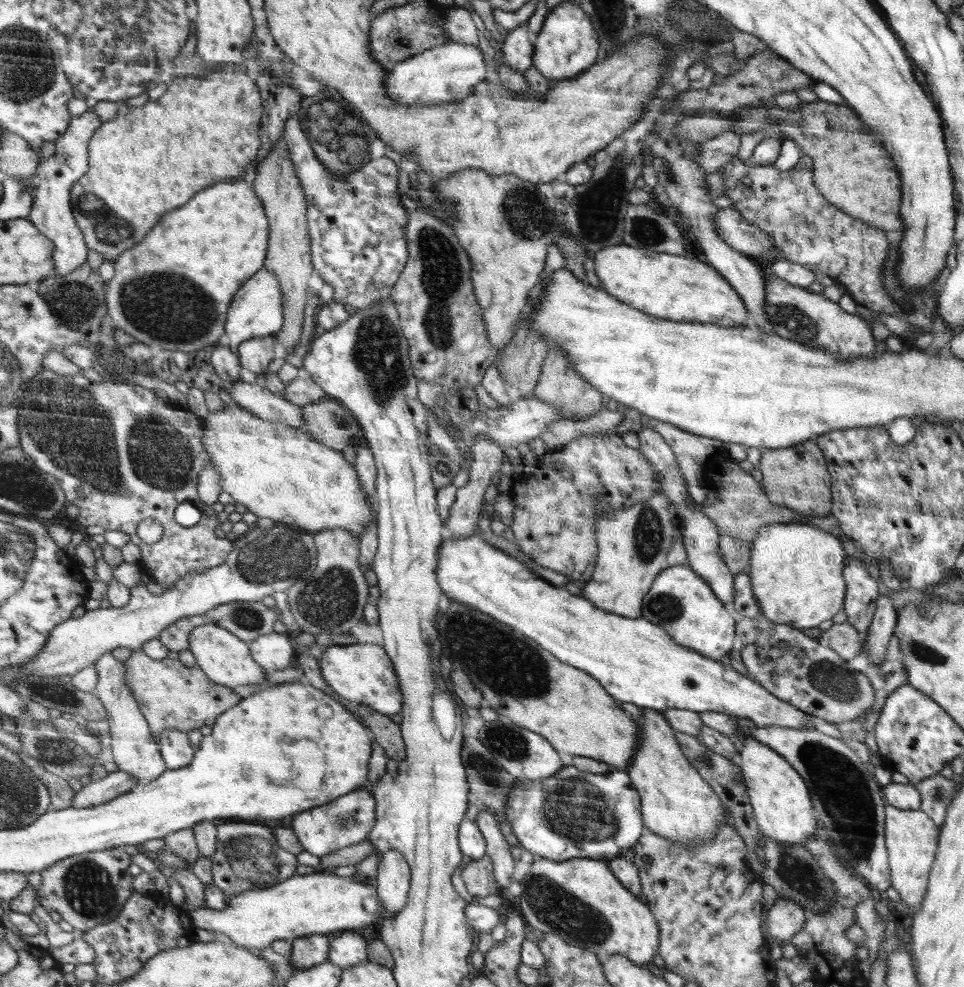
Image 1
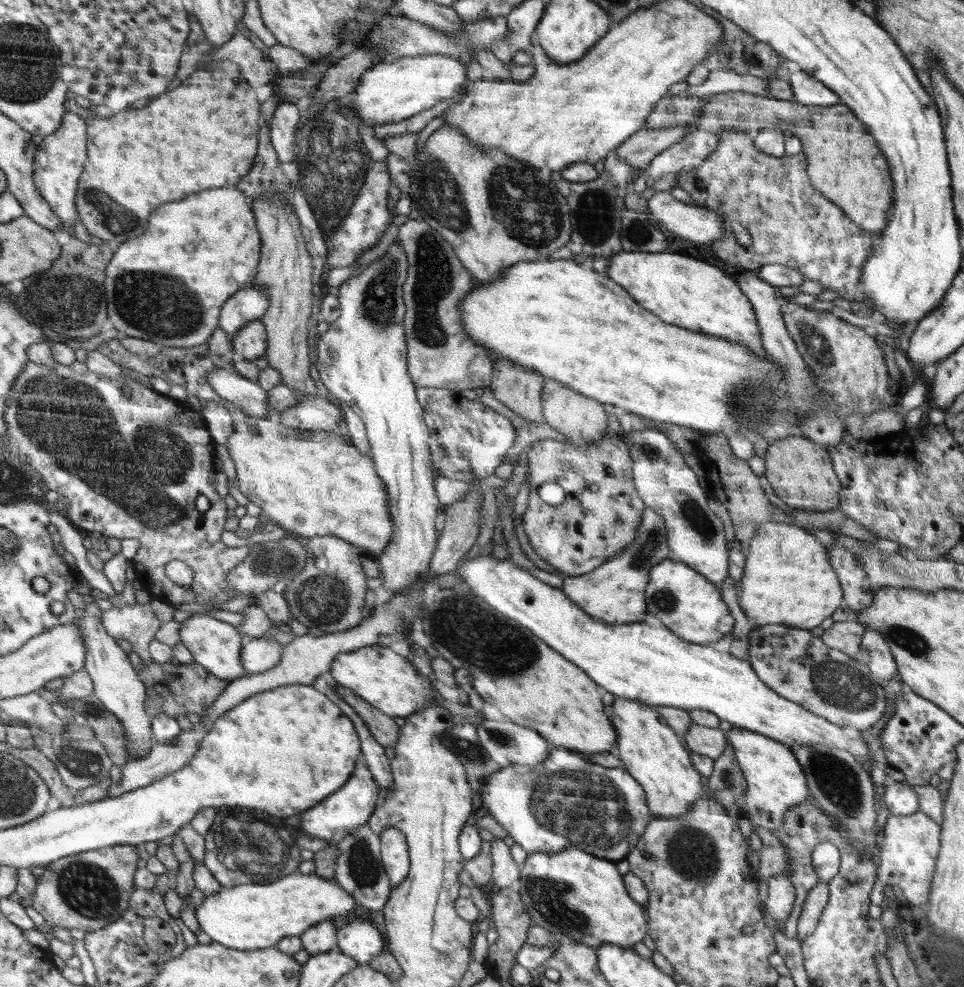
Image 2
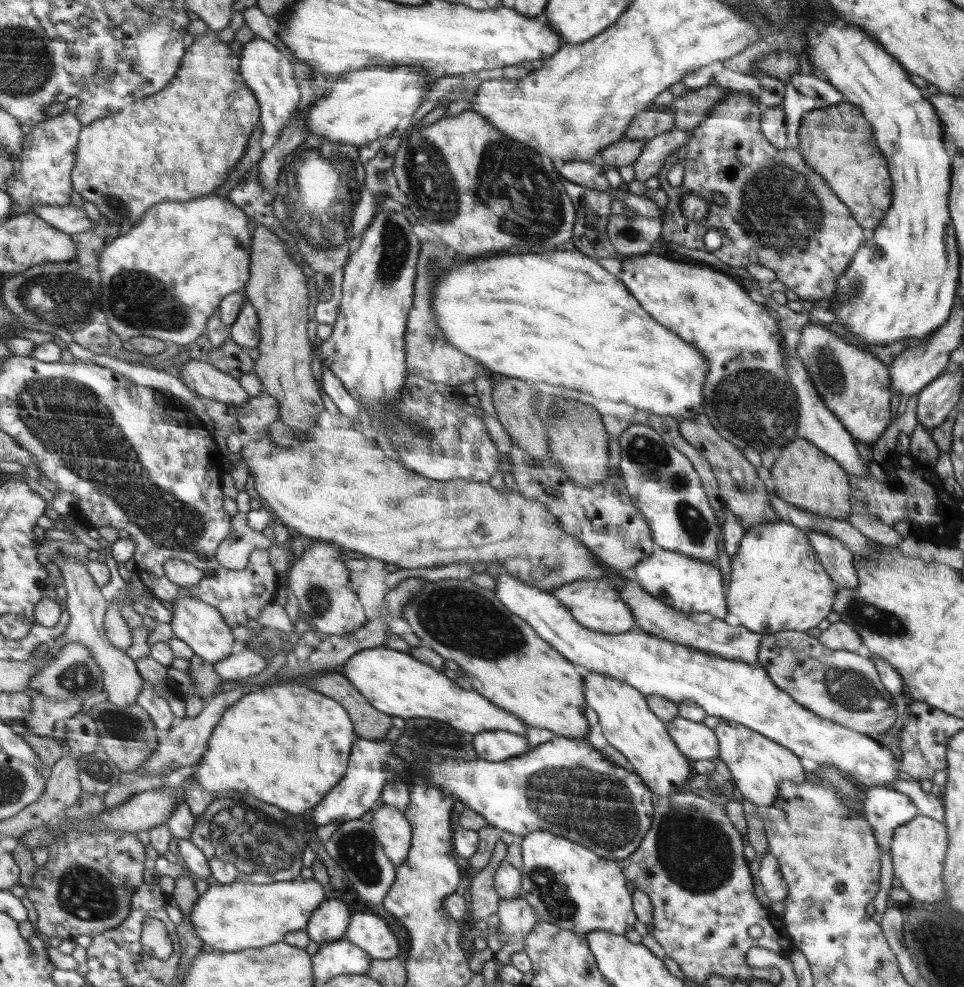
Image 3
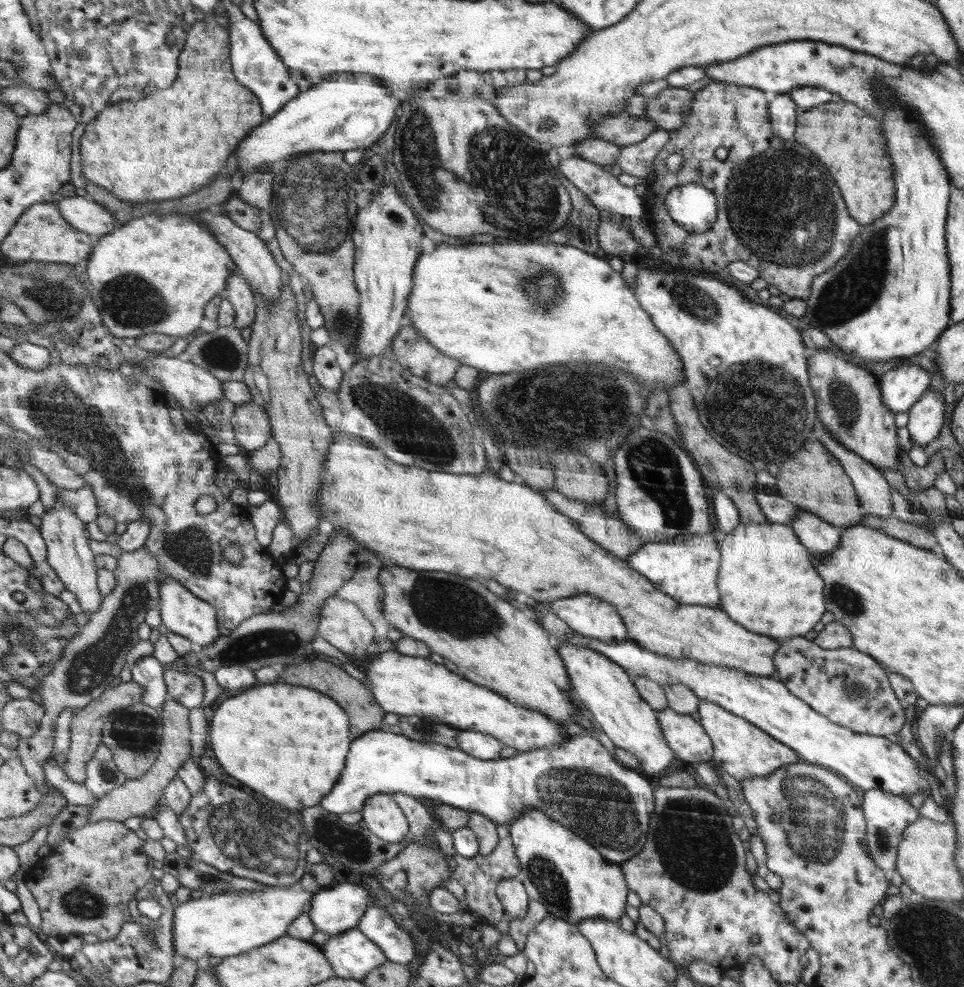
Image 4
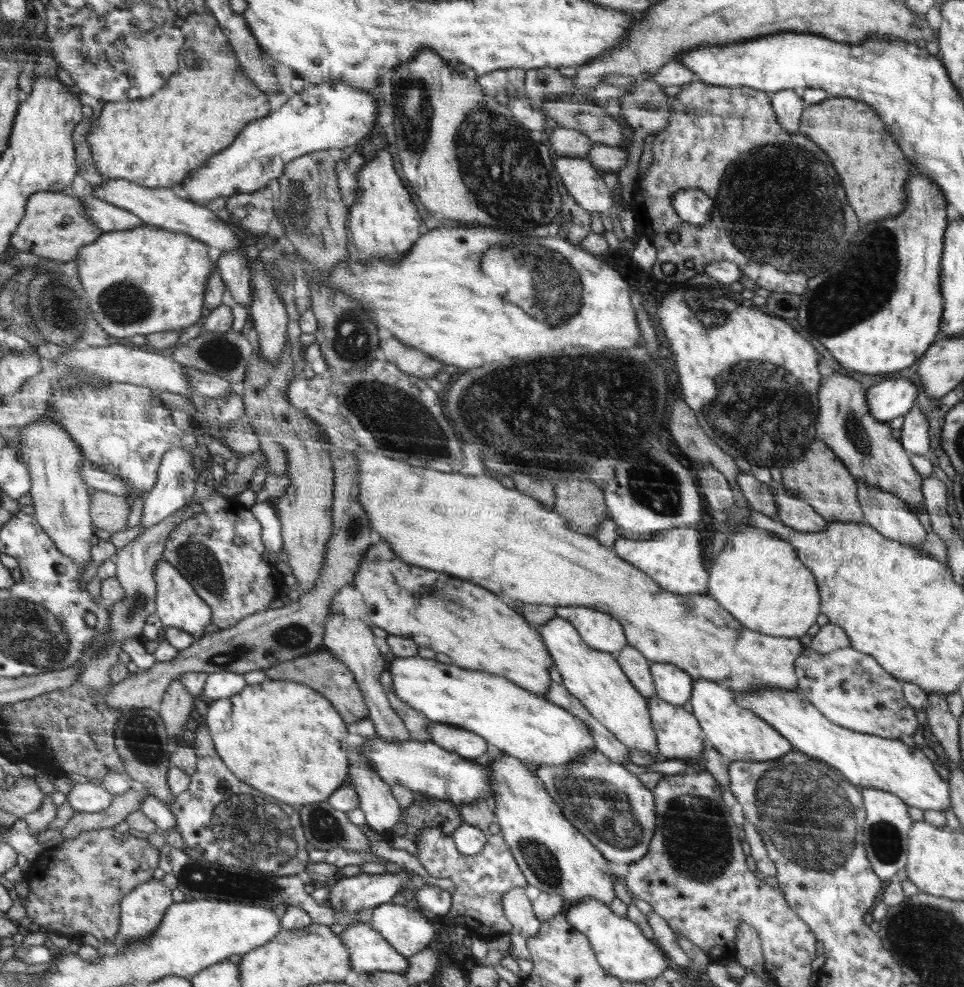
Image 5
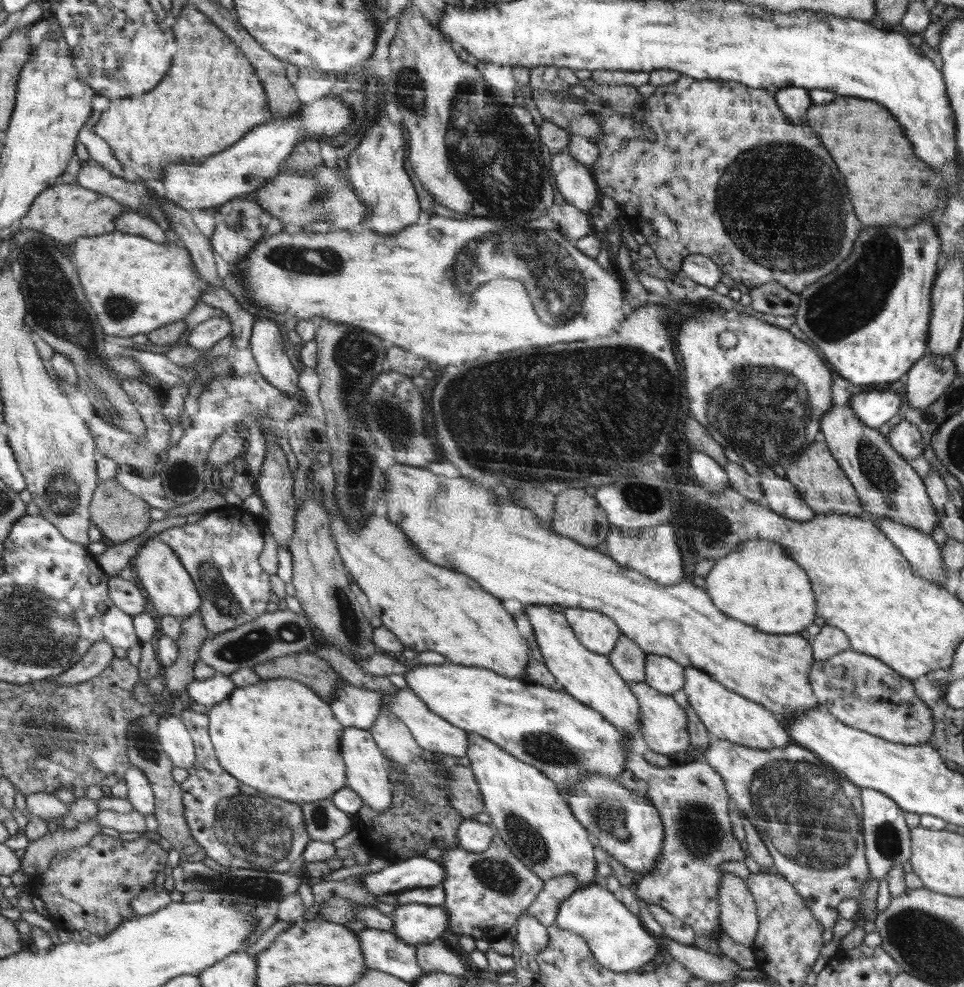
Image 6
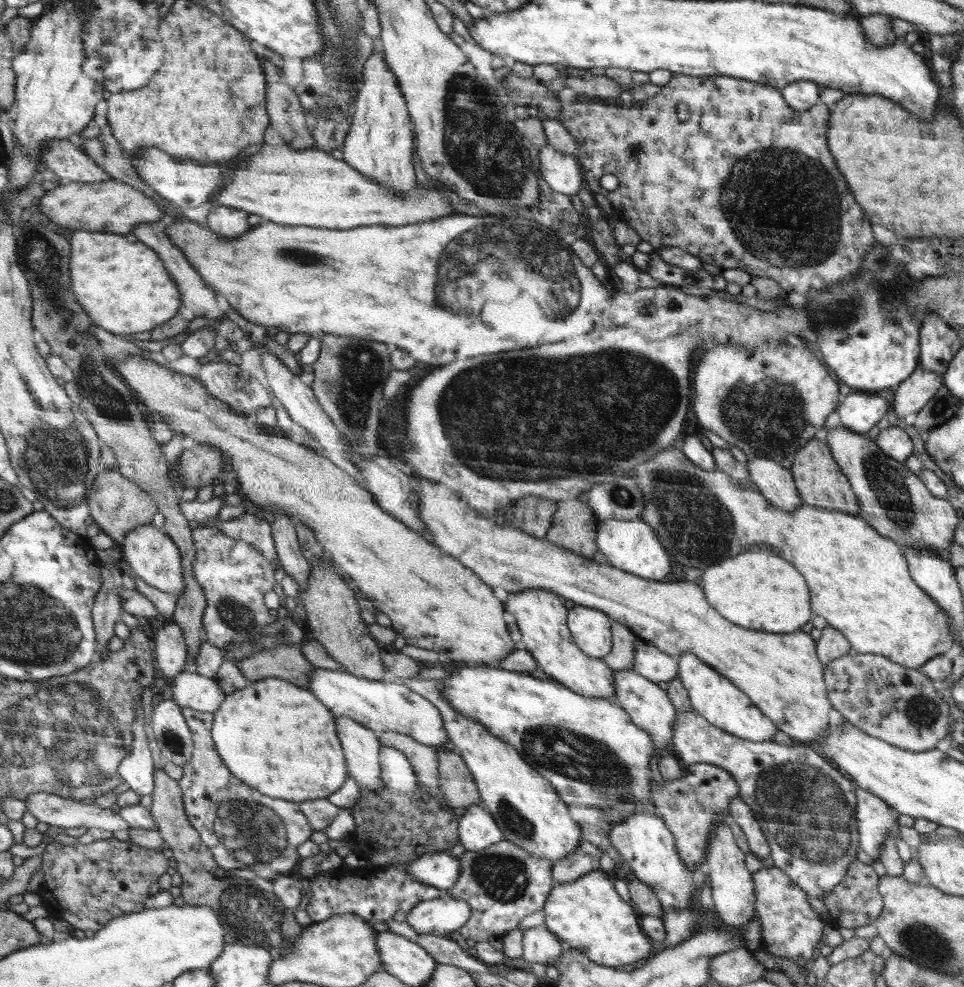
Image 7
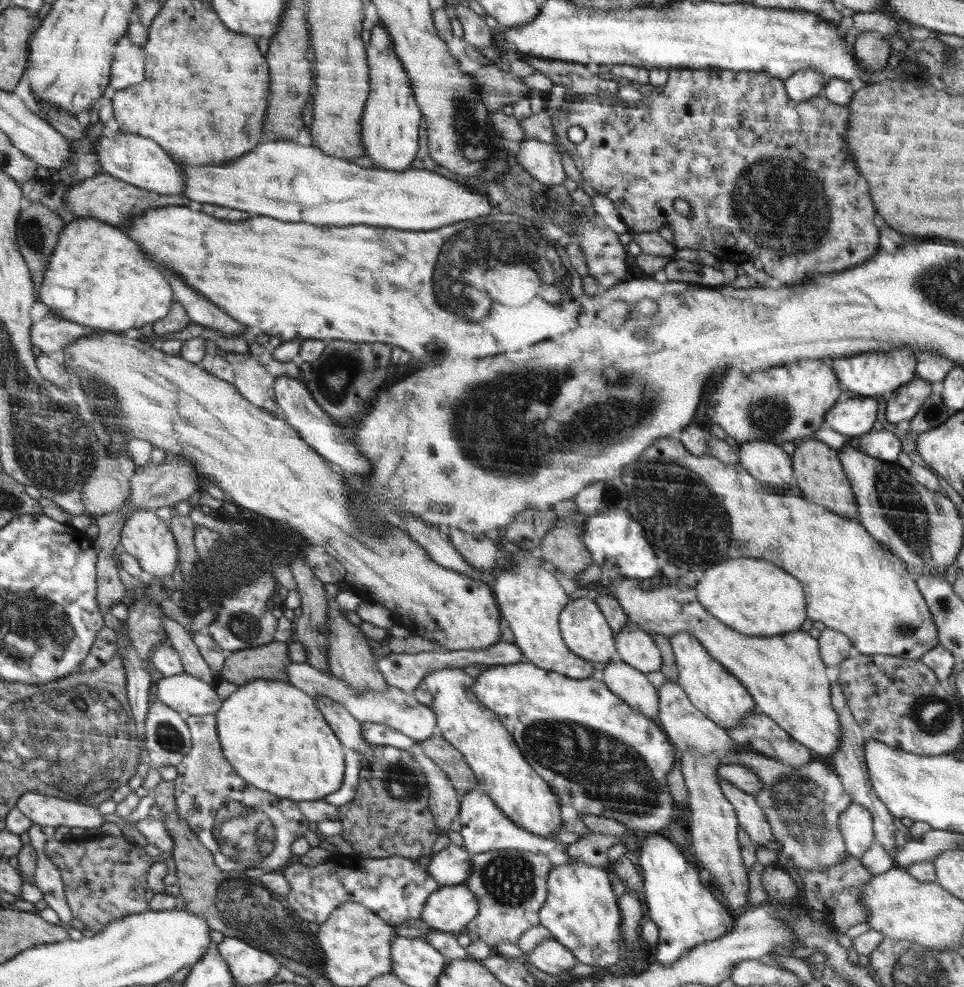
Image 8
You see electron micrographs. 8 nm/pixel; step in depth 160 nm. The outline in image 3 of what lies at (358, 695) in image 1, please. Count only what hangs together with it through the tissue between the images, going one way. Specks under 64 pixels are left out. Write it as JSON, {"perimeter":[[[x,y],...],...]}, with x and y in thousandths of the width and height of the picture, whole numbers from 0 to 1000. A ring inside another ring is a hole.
{"perimeter":[[[400,655],[376,658],[352,678],[390,719],[419,728],[449,727],[496,744],[506,740],[526,740],[546,746],[549,736],[538,725],[519,717],[500,702],[479,698],[460,681],[430,668],[427,664]]]}

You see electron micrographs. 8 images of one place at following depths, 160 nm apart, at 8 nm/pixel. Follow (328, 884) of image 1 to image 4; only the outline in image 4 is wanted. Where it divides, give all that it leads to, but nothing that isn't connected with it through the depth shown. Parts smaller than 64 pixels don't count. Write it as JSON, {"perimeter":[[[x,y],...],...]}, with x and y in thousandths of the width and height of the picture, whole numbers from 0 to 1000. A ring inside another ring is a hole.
{"perimeter":[[[306,896],[297,899],[278,898],[274,902],[230,904],[186,915],[182,926],[182,981],[187,981],[192,971],[204,974],[213,968],[226,971],[251,968],[290,951],[298,947],[298,940],[307,928],[320,922],[326,906]]]}

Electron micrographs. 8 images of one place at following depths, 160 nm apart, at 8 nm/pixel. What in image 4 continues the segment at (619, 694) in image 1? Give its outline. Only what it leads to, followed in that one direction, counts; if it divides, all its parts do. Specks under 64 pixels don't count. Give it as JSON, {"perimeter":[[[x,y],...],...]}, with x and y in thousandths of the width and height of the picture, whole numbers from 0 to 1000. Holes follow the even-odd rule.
{"perimeter":[[[544,607],[544,609],[557,620],[555,628],[562,631],[564,636],[578,646],[579,652],[589,649],[606,657],[616,658],[645,674],[654,685],[671,685],[685,695],[714,694],[726,709],[741,710],[755,718],[755,721],[772,726],[805,750],[825,759],[829,763],[830,770],[868,781],[869,784],[877,786],[881,793],[892,797],[893,801],[912,798],[942,810],[954,803],[966,809],[965,792],[956,788],[956,782],[952,780],[950,772],[944,768],[944,764],[940,766],[939,758],[932,756],[932,752],[923,754],[918,746],[886,742],[867,734],[854,722],[846,721],[836,710],[830,709],[830,706],[822,702],[816,694],[806,687],[776,683],[756,675],[728,673],[717,667],[703,669],[687,665],[666,657],[661,650],[652,647],[643,652],[629,652],[593,638],[587,629],[581,628],[581,625],[572,619],[568,612],[560,608]]]}

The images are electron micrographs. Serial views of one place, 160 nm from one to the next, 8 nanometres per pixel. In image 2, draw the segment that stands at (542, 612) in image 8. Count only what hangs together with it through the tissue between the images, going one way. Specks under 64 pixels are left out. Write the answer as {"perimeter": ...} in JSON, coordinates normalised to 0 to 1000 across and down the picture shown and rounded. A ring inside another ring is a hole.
{"perimeter":[[[638,706],[635,713],[634,733],[641,742],[641,764],[647,778],[671,802],[671,816],[680,829],[705,829],[716,823],[718,815],[730,809],[728,788],[716,776],[716,765],[705,754],[700,739],[689,729],[683,716],[663,709]]]}

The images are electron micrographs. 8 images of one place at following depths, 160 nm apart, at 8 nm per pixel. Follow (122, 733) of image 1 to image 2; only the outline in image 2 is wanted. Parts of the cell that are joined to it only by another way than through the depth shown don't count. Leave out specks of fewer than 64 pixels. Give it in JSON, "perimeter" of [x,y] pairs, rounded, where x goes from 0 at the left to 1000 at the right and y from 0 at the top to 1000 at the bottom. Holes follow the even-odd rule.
{"perimeter":[[[98,609],[88,616],[88,621],[79,629],[83,641],[89,649],[89,677],[98,691],[98,704],[123,725],[132,742],[132,755],[138,770],[154,766],[158,756],[159,728],[152,718],[155,699],[144,679],[135,669],[134,661],[129,659],[120,645],[117,645],[107,631],[104,612]]]}

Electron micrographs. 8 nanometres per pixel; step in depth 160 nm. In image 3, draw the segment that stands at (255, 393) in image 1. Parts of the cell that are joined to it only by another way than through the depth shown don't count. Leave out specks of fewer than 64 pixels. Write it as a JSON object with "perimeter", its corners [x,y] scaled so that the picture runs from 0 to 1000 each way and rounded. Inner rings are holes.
{"perimeter":[[[197,365],[187,373],[187,377],[186,385],[201,402],[243,408],[245,411],[259,405],[259,400],[249,392],[247,385],[214,366]]]}

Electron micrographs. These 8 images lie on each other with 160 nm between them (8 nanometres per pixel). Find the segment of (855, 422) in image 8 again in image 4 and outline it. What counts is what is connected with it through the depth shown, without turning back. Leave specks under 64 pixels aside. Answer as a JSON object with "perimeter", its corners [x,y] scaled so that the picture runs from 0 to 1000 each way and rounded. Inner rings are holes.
{"perimeter":[[[934,370],[913,384],[915,406],[925,417],[942,417],[965,393],[967,381],[952,370]]]}

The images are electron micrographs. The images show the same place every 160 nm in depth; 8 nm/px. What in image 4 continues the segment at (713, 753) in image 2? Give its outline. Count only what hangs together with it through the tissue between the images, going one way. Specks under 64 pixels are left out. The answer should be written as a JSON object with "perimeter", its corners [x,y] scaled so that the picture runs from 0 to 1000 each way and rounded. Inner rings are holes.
{"perimeter":[[[695,716],[684,719],[683,728],[692,754],[701,763],[702,770],[710,770],[713,776],[737,772],[740,752],[725,732]]]}

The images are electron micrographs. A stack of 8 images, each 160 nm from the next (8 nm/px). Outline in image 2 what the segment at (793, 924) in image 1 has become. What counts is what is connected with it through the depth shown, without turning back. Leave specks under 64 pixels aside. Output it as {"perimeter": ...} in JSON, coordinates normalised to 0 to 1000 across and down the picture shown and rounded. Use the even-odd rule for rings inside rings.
{"perimeter":[[[807,886],[807,888],[799,890],[796,896],[796,923],[805,936],[808,932],[814,934],[826,912],[825,900],[813,886]]]}

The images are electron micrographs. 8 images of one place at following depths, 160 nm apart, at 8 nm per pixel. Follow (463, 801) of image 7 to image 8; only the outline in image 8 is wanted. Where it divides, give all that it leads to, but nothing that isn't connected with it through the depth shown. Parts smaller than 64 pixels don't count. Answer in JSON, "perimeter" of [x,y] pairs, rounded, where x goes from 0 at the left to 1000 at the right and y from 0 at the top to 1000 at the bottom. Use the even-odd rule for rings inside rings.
{"perimeter":[[[454,744],[442,750],[432,751],[442,766],[445,766],[467,788],[473,803],[483,804],[496,796],[492,781],[485,776],[481,765]]]}

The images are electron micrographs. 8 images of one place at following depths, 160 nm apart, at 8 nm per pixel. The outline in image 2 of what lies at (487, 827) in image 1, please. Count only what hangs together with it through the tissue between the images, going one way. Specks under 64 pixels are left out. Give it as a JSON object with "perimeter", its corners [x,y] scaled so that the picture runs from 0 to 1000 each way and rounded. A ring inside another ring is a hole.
{"perimeter":[[[516,850],[509,854],[510,888],[509,892],[517,900],[527,900],[531,895],[537,895],[539,880],[531,870],[530,861],[523,851]]]}

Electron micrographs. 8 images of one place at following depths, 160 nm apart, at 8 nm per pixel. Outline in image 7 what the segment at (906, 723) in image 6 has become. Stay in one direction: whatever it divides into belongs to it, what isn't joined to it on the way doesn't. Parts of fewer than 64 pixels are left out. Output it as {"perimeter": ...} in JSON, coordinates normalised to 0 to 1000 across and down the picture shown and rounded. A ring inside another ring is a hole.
{"perimeter":[[[882,661],[859,673],[855,689],[859,707],[874,727],[921,754],[956,762],[967,760],[983,744],[983,715],[971,703],[965,686],[953,678],[940,677],[913,662]]]}

